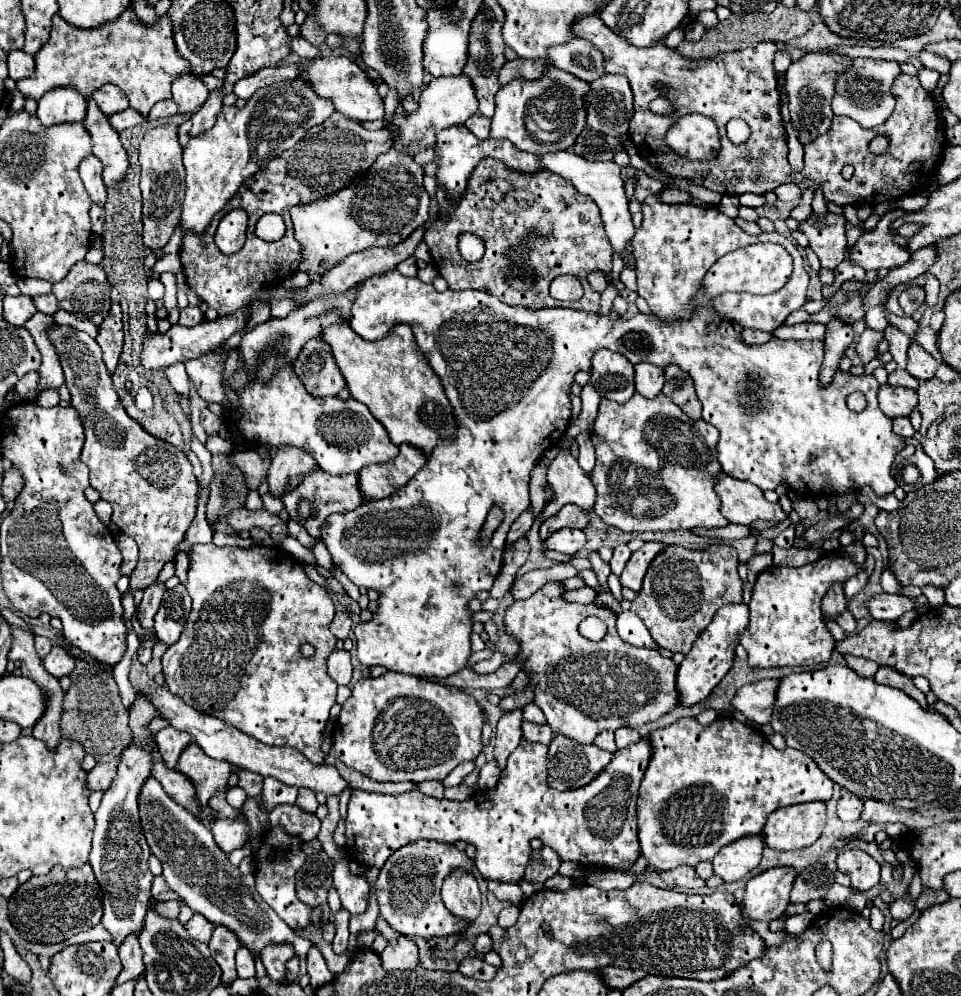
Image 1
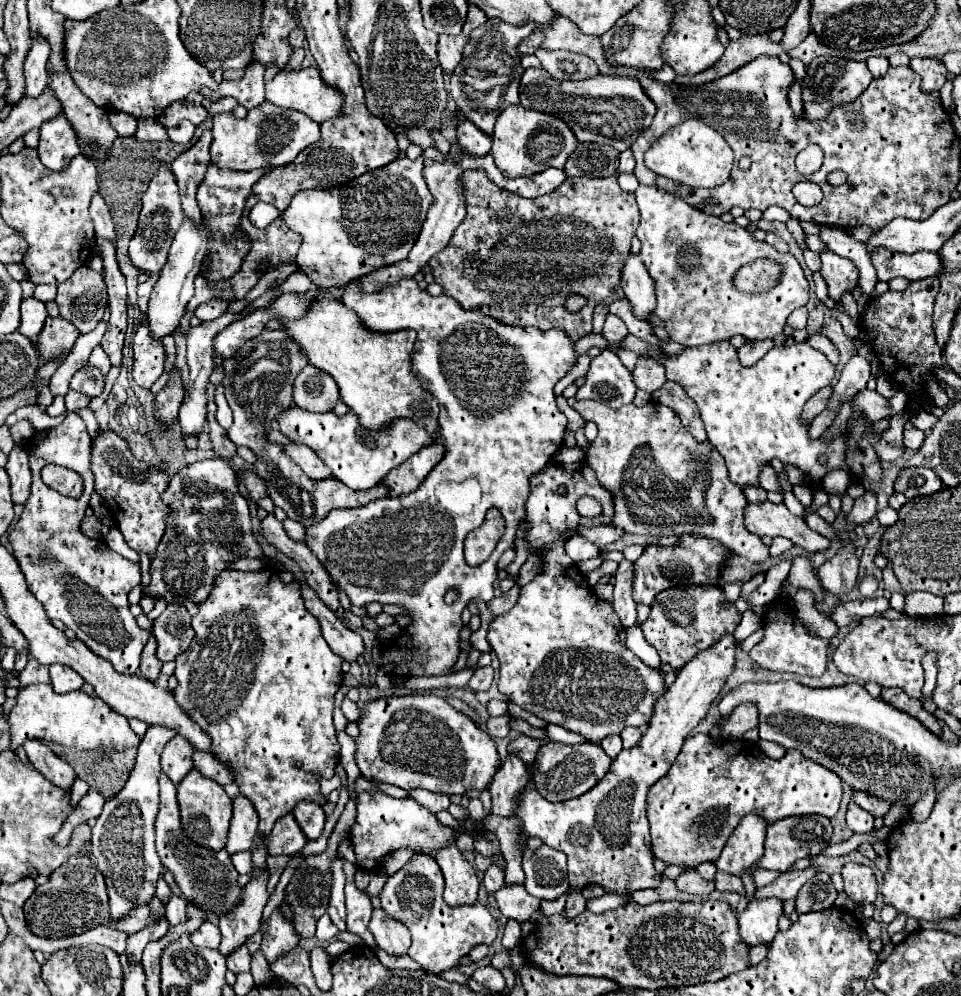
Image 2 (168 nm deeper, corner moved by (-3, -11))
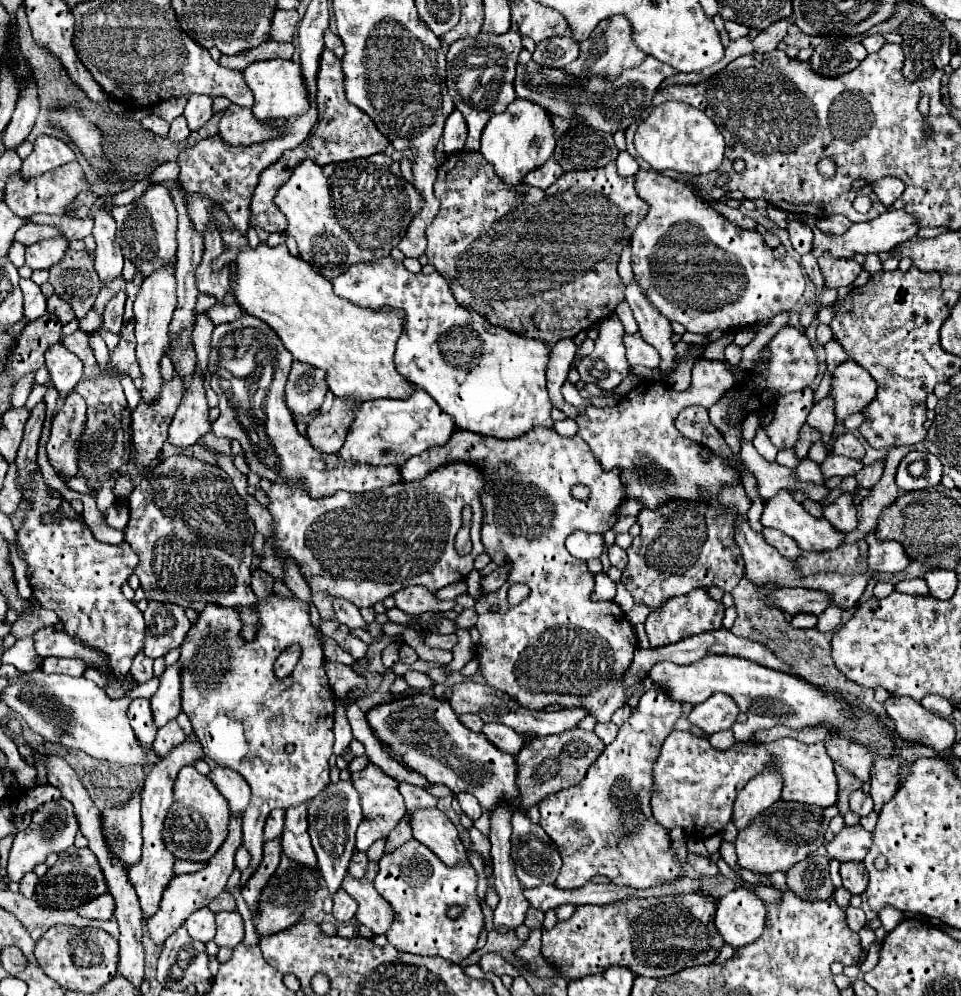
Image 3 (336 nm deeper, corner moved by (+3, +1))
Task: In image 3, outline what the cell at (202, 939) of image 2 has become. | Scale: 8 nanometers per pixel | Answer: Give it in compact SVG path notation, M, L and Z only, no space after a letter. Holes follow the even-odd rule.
M200 908L198 912L194 912L184 926L194 940L200 940L200 942L214 940L216 922L214 922L214 914L208 908Z

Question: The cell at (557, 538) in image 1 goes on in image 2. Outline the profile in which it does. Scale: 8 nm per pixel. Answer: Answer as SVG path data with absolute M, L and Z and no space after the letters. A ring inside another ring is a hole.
M572 536L566 542L566 554L574 560L574 562L582 562L582 560L590 560L590 558L598 558L600 556L600 548L596 544L592 544L590 540L582 538L582 536Z

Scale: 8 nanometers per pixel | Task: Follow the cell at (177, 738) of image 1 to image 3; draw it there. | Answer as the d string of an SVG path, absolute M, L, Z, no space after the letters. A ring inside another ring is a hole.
M170 720L164 728L158 730L156 740L154 740L154 752L156 752L160 758L164 758L166 752L170 752L170 748L176 748L178 744L182 744L184 738L186 738L186 736L184 736L182 728L178 726L178 722L176 722L176 720Z

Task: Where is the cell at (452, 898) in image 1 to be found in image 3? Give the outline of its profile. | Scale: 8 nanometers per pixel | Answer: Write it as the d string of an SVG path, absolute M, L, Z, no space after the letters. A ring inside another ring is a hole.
M440 808L416 810L410 820L414 838L428 846L446 866L454 868L468 860L464 844L458 838L456 826Z

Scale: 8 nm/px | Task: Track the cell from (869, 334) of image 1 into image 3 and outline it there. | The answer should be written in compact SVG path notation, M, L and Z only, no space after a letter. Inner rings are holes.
M828 394L826 398L822 398L820 402L814 404L814 408L808 414L808 424L818 428L822 432L822 440L830 442L832 438L832 430L834 430L834 398L832 394Z

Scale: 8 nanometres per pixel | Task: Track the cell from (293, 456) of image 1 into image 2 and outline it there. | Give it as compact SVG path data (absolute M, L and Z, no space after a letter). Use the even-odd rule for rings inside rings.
M288 444L284 446L284 450L288 452L288 456L292 456L292 460L296 460L296 464L314 480L322 480L322 478L330 478L332 470L316 456L316 452L310 446L304 444Z

